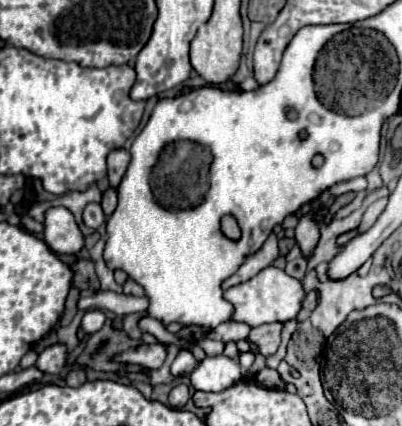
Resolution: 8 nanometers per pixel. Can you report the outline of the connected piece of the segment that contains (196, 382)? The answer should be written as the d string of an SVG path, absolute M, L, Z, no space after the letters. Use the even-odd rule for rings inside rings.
M205 356L191 372L191 384L195 390L205 392L221 392L237 384L241 378L239 362L227 356Z

